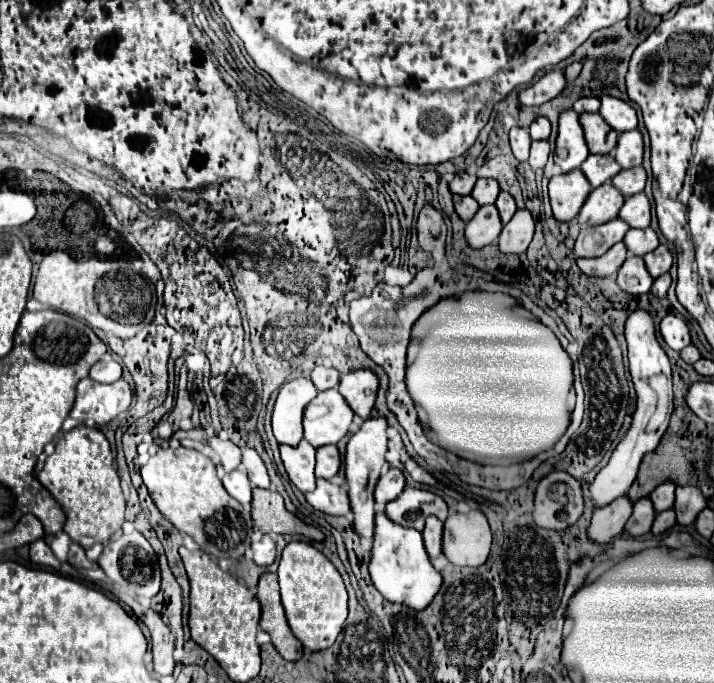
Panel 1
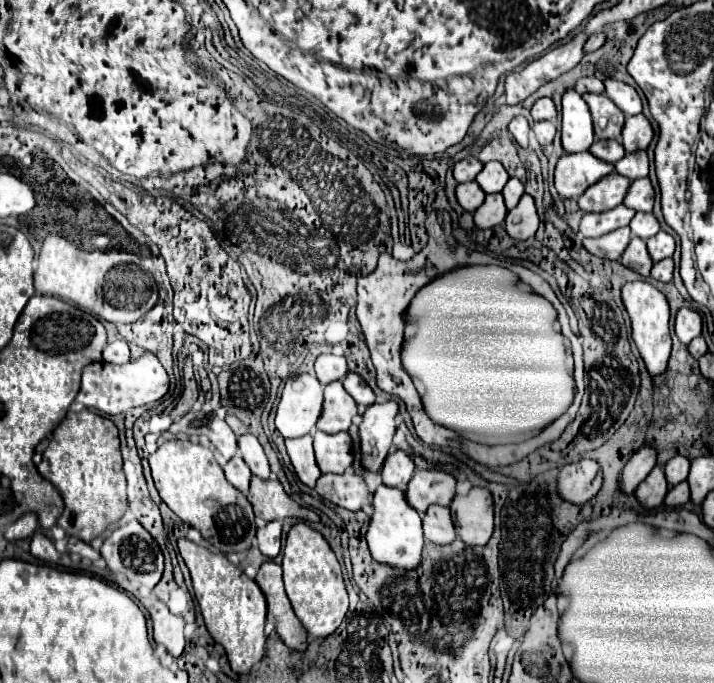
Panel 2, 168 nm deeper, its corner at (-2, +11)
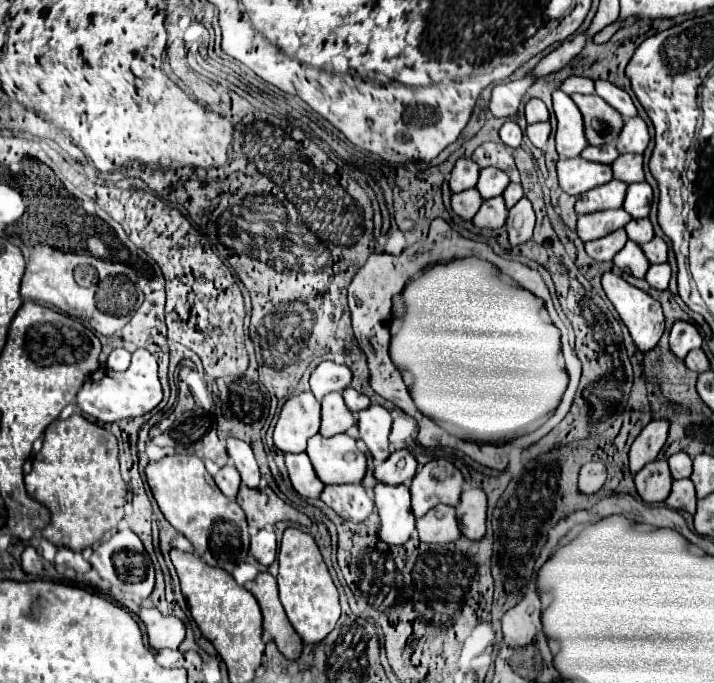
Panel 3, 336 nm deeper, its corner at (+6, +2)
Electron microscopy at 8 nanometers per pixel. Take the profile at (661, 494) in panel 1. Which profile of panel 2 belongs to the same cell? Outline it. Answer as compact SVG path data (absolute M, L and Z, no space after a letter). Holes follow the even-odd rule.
M683 455L667 461L665 475L667 475L669 485L677 485L679 481L685 481L687 473L689 473L689 467L691 467L691 461L687 461L687 457L683 457Z

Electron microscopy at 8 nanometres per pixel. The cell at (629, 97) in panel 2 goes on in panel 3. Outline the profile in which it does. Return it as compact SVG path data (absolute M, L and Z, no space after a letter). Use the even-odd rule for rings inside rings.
M597 80L597 82L595 82L595 92L597 92L597 96L601 96L609 106L613 106L625 120L637 116L637 108L635 108L631 96L629 96L625 90L621 90L619 86L615 86L615 84L607 82L607 80Z

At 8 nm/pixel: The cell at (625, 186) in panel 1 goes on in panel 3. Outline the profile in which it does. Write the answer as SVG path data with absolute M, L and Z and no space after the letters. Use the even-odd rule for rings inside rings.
M623 154L619 156L613 164L613 178L621 180L625 184L633 184L633 182L643 182L643 156L639 154Z

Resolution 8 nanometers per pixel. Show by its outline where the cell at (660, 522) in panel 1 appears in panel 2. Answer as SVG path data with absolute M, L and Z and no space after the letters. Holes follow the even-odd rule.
M687 481L671 487L667 497L665 497L665 505L669 505L669 507L681 507L681 505L685 505L689 501L691 501L691 491L689 491Z

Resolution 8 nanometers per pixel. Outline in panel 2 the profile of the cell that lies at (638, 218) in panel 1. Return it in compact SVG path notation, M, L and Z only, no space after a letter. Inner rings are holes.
M649 177L633 181L629 187L629 193L625 197L625 205L635 209L635 211L651 211L653 209L653 199L655 199L655 191L653 185L649 181Z

